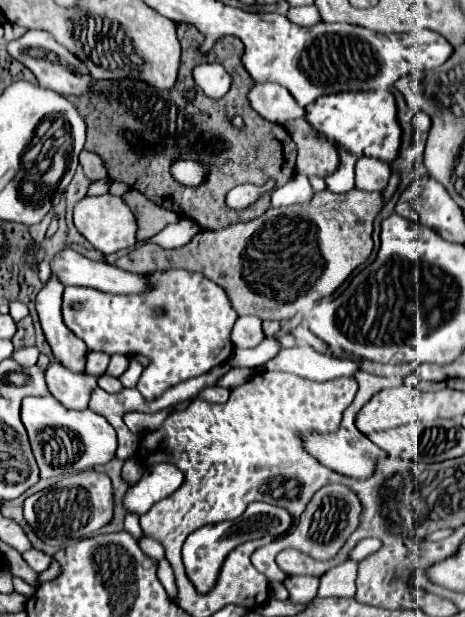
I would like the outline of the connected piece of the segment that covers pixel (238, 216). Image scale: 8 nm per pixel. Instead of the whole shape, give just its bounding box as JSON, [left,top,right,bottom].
[68,24,296,230]

